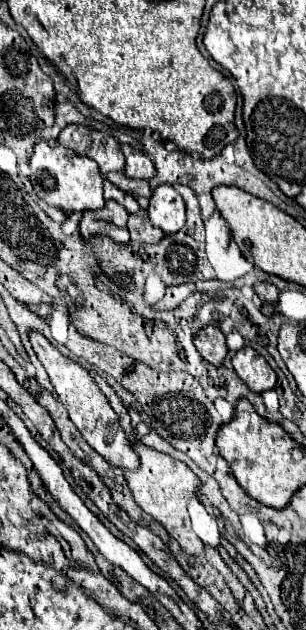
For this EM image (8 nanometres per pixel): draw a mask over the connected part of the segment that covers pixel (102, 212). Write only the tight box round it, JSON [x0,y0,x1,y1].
[80,200,130,244]

